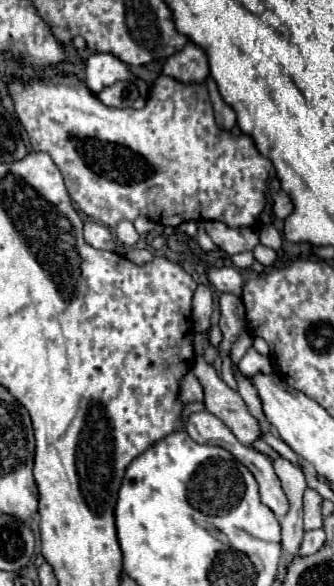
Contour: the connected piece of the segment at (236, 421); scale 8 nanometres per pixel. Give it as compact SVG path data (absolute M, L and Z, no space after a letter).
M197 358L193 364L193 374L203 386L203 404L205 408L215 414L233 434L235 438L249 446L253 440L259 438L259 422L247 412L247 406L239 392L231 390L215 372L205 358Z

